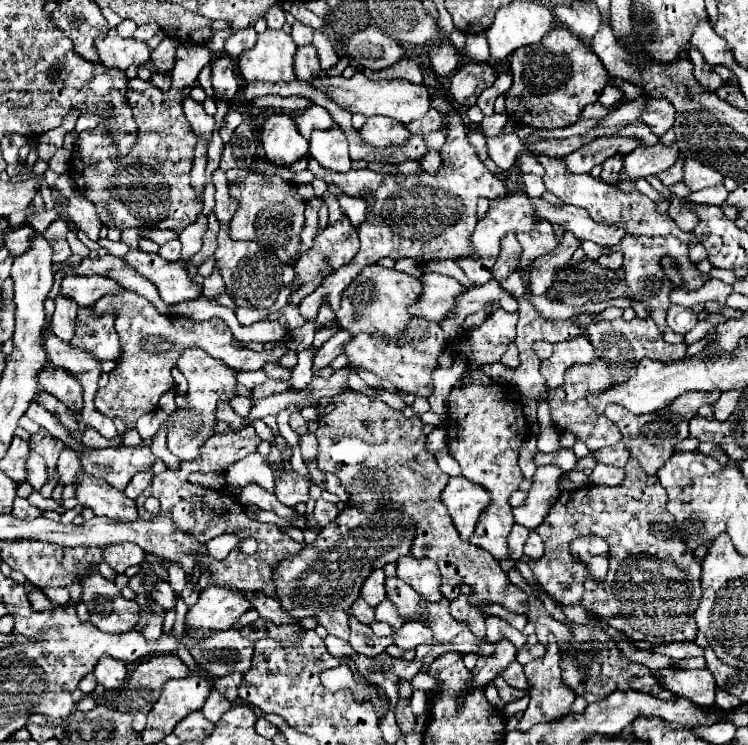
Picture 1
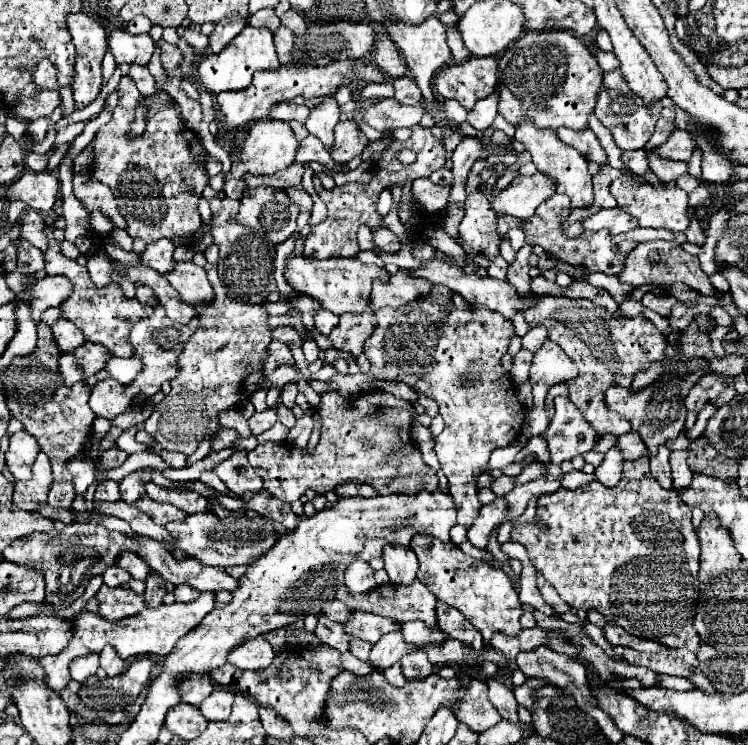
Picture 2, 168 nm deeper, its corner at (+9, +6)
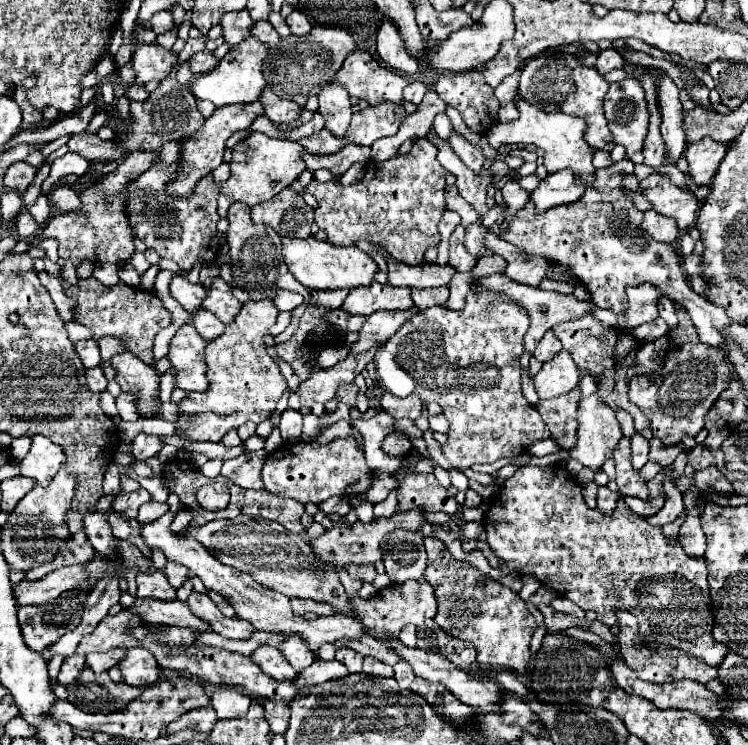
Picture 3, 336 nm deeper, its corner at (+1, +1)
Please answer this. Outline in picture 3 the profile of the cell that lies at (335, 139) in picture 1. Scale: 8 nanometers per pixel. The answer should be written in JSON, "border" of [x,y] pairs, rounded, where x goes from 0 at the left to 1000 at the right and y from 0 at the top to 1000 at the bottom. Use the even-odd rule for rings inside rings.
{"border":[[[445,107],[426,123],[426,150],[434,158],[434,172],[448,183],[461,183],[469,164],[467,123]]]}

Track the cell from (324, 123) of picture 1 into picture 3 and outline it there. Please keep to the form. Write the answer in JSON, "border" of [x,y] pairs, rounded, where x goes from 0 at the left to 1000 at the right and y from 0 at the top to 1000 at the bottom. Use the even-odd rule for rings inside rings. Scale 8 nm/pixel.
{"border":[[[352,118],[346,137],[352,140],[352,153],[362,158],[365,164],[394,164],[402,158],[405,145],[400,145],[394,137],[368,129],[360,118]]]}

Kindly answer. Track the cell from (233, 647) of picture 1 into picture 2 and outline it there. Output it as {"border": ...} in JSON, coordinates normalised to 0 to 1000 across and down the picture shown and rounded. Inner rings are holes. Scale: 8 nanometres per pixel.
{"border":[[[346,852],[346,858],[330,858],[330,863],[320,863],[317,874],[303,879],[303,887],[320,898],[354,898],[362,893],[365,882],[365,868],[354,855]]]}

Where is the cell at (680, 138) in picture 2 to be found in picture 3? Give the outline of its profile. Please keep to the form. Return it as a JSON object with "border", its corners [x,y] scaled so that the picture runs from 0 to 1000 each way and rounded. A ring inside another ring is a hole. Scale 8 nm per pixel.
{"border":[[[940,185],[937,191],[929,191],[916,201],[913,209],[921,217],[924,236],[926,236],[926,244],[932,250],[948,247],[953,242],[969,204],[972,204],[972,196],[959,193],[951,185]]]}

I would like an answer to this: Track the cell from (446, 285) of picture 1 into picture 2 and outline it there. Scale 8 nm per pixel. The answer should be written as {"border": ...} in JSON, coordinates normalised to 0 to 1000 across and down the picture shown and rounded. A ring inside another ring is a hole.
{"border":[[[536,361],[520,372],[517,383],[509,383],[504,377],[499,380],[496,407],[501,407],[501,415],[509,415],[515,409],[536,412],[541,407],[571,399],[576,393],[576,383],[579,380],[574,374],[560,374],[549,369],[547,361]]]}

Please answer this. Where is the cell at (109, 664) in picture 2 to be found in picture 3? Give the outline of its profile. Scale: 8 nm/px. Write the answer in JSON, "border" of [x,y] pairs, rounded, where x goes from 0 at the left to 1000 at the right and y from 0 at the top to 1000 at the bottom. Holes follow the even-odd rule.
{"border":[[[172,870],[170,883],[159,889],[159,897],[164,902],[164,913],[186,923],[207,918],[207,913],[218,910],[218,902],[207,889],[207,881],[194,870]]]}

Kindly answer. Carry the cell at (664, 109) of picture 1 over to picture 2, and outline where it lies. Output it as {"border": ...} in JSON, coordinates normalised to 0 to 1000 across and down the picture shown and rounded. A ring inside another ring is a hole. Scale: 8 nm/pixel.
{"border":[[[828,93],[806,101],[806,114],[803,114],[803,122],[801,122],[801,130],[798,130],[795,154],[820,179],[822,192],[833,203],[838,203],[838,200],[860,200],[862,197],[862,192],[865,192],[868,181],[873,179],[876,165],[878,165],[878,160],[884,154],[884,146],[886,146],[884,136],[873,138],[870,144],[862,141],[862,136],[854,133],[854,128],[849,128],[838,117],[838,111],[836,111],[836,106],[833,106]]]}

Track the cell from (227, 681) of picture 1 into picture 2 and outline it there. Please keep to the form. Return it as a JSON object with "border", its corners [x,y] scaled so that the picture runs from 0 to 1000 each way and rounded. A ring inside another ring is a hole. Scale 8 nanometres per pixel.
{"border":[[[255,906],[239,917],[242,938],[255,946],[266,946],[271,938],[277,938],[277,933],[282,933],[282,928],[285,928],[285,917],[279,906],[271,906],[271,909]]]}

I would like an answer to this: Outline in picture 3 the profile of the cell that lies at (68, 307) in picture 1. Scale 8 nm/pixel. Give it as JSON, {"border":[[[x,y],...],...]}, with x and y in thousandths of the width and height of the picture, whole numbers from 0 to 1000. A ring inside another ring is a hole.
{"border":[[[111,456],[111,459],[100,459],[100,470],[106,475],[106,481],[111,483],[114,494],[127,494],[135,489],[135,475],[132,475],[132,464],[127,456]]]}

